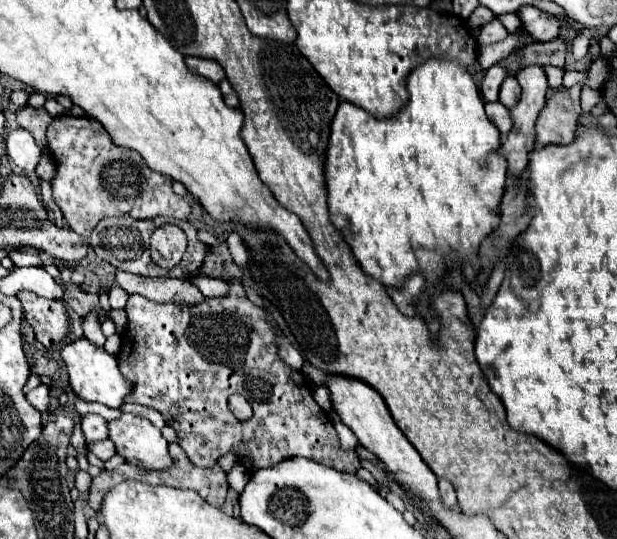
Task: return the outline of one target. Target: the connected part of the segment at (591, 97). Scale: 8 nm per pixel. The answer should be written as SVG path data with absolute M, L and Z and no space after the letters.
M584 86L582 94L580 94L580 100L582 100L582 110L588 116L588 110L598 104L598 92L592 90L592 88L588 88L588 86Z

